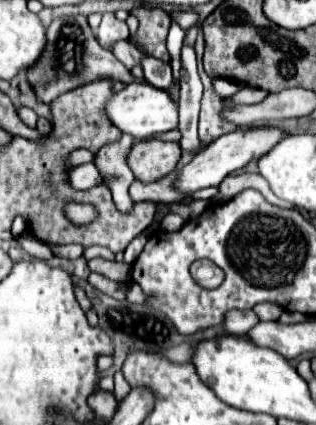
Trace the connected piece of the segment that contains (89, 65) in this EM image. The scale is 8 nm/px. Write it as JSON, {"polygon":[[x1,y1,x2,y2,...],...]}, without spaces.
{"polygon":[[63,16,63,18,53,20,53,24,47,30,47,44,41,52,41,58,37,60,37,64,29,66,25,74,31,88,35,90,37,100,41,100,43,104,49,104,57,96,77,86,89,84,93,80,115,80,123,84,145,82,145,80,133,78,131,72,125,66,121,66,121,62,117,62,109,50,99,46,85,16]]}

